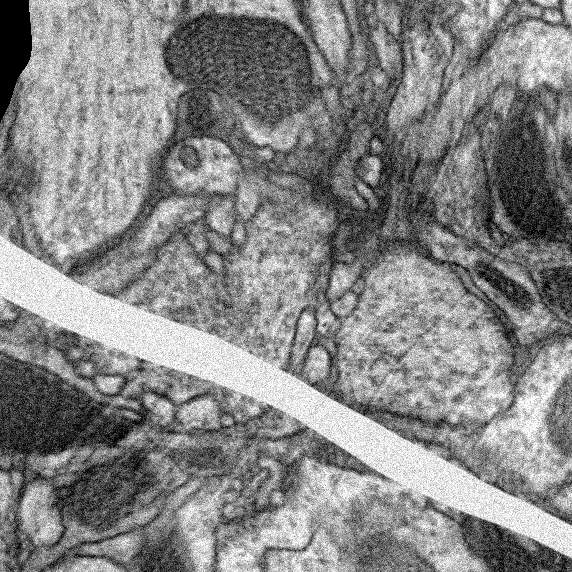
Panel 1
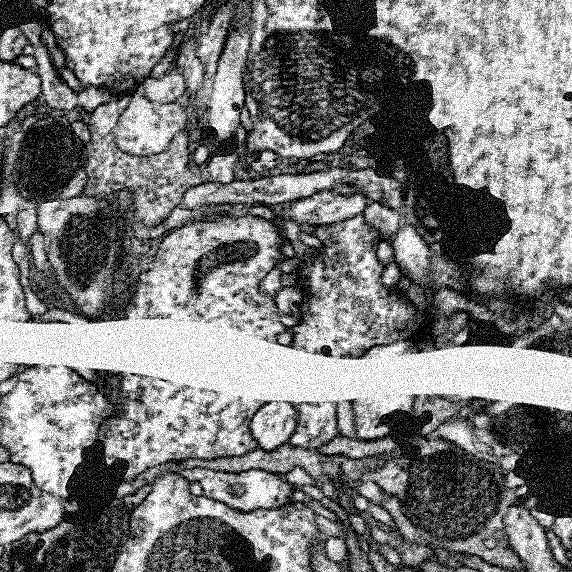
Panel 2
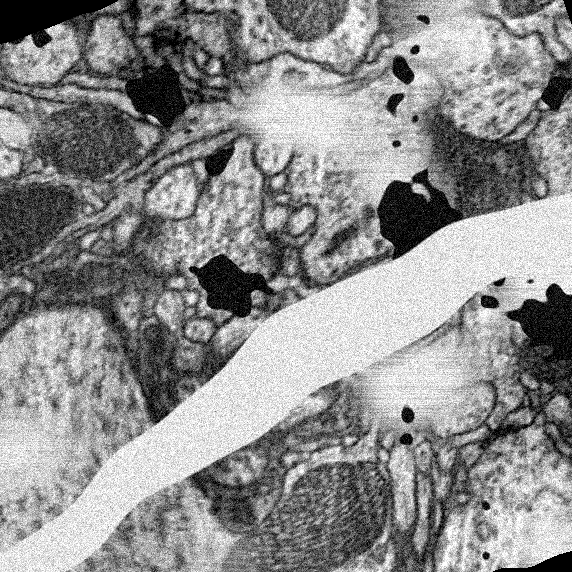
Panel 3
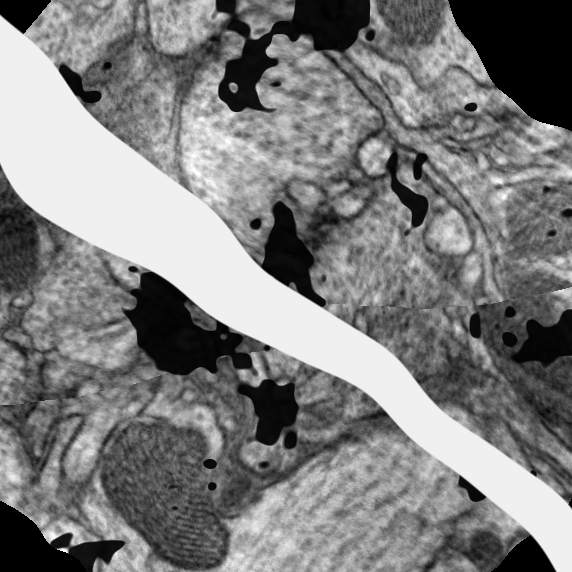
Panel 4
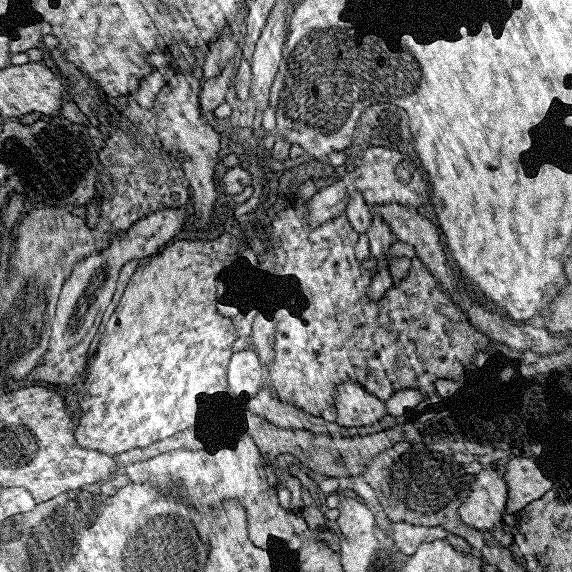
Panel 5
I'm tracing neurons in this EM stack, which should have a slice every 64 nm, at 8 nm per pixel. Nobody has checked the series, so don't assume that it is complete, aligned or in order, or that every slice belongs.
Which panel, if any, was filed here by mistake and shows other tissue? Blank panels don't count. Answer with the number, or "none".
none

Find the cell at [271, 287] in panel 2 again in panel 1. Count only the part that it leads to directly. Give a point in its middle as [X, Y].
[342, 307]

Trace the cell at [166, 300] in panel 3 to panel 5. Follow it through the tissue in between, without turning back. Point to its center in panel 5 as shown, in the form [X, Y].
[380, 236]

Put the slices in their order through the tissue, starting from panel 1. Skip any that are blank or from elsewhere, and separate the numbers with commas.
1, 5, 4, 3, 2

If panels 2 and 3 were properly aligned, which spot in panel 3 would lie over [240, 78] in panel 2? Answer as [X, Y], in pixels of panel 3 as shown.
[394, 479]

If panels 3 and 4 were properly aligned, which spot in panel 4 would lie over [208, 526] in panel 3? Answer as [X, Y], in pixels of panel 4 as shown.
[256, 514]

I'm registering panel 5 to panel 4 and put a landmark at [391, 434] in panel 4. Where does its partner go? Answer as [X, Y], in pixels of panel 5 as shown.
[475, 291]

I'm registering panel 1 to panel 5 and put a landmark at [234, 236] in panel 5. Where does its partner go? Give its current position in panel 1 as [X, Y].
[361, 232]

